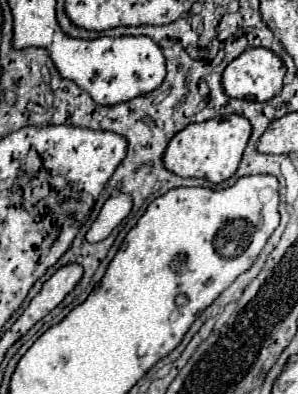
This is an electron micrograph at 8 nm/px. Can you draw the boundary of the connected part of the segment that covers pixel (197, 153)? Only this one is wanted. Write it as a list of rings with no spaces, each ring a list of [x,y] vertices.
[[[231,115],[229,119],[223,117],[193,123],[171,139],[163,161],[165,167],[179,177],[199,177],[211,183],[223,183],[235,175],[249,137],[251,137],[251,123],[241,115]]]

